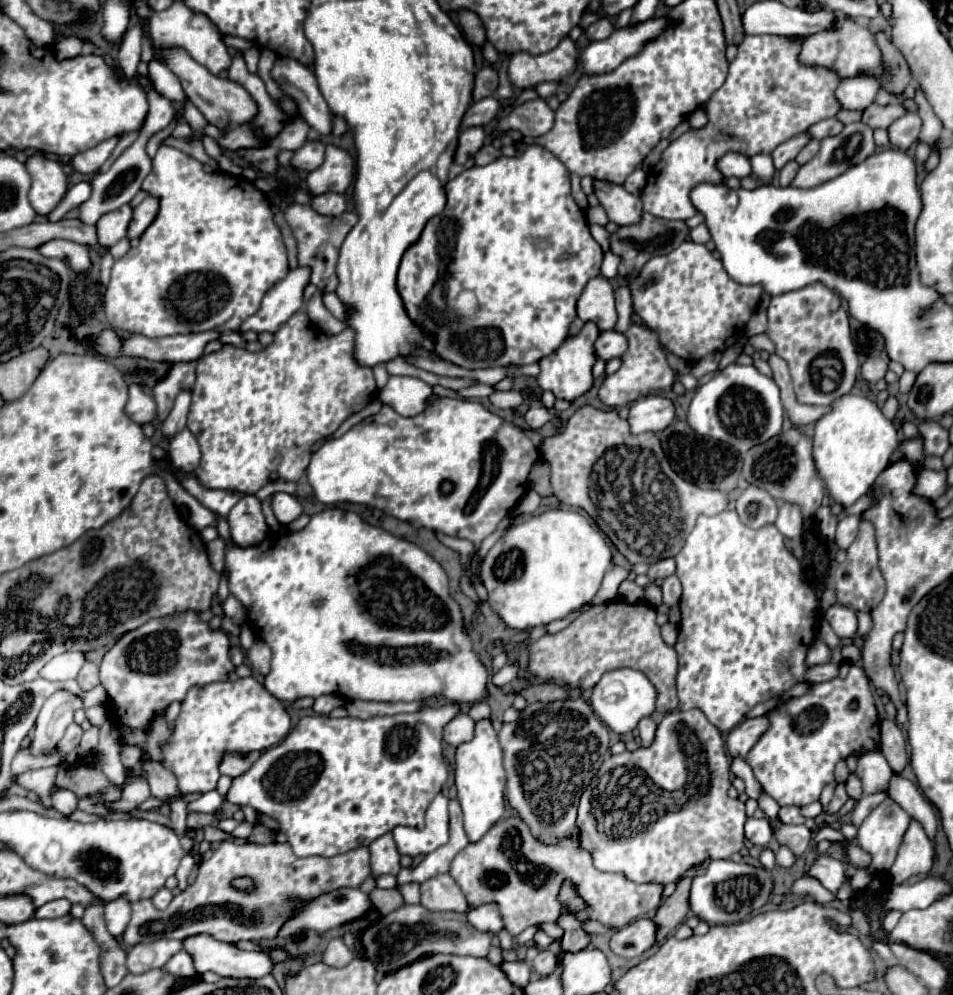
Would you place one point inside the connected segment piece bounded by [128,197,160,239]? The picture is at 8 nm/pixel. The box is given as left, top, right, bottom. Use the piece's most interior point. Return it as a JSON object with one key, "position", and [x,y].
{"position":[145,213]}

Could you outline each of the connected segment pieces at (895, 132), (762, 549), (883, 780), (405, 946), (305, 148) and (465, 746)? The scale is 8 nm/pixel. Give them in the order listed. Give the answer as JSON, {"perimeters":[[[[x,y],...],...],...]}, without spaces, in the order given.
{"perimeters":[[[[906,113],[904,117],[896,119],[888,127],[892,147],[900,149],[900,151],[906,151],[918,139],[920,127],[922,127],[922,119],[918,117],[918,113]]],[[[726,509],[726,511],[718,513],[718,515],[712,515],[712,517],[706,517],[706,515],[698,517],[696,527],[686,537],[686,545],[676,555],[676,575],[678,575],[678,579],[680,579],[682,587],[684,587],[684,593],[682,593],[682,599],[680,599],[682,625],[680,625],[678,641],[676,641],[676,647],[674,647],[676,653],[678,653],[678,659],[680,659],[680,667],[678,667],[678,699],[680,699],[680,705],[678,705],[678,709],[686,711],[686,709],[696,707],[720,731],[730,731],[736,723],[740,723],[744,719],[744,715],[754,705],[758,705],[758,703],[762,703],[766,699],[772,699],[776,695],[782,695],[792,685],[796,685],[796,681],[800,683],[804,679],[804,673],[808,669],[804,659],[806,659],[806,651],[808,651],[810,643],[814,641],[814,631],[816,631],[816,623],[818,623],[816,595],[802,581],[802,567],[800,567],[798,559],[784,547],[784,537],[780,535],[780,531],[774,525],[764,525],[760,529],[752,529],[752,527],[748,527],[748,525],[744,525],[740,521],[736,511],[730,511],[730,509]]],[[[864,753],[858,759],[858,767],[856,767],[856,775],[862,781],[862,789],[864,793],[880,793],[888,789],[888,783],[892,779],[892,769],[886,763],[882,753]]],[[[402,905],[400,909],[380,917],[368,929],[362,931],[364,957],[376,965],[376,971],[392,973],[412,961],[432,953],[454,953],[486,957],[490,949],[490,937],[468,925],[466,913],[434,913],[422,905]]],[[[306,141],[298,151],[294,151],[294,157],[290,159],[292,167],[299,171],[314,171],[324,161],[324,143],[320,141]]],[[[490,719],[476,723],[476,733],[470,743],[462,743],[456,751],[456,787],[458,801],[464,811],[464,831],[470,843],[480,841],[484,833],[504,815],[504,785],[506,773],[502,767],[502,747],[492,729]]]]}

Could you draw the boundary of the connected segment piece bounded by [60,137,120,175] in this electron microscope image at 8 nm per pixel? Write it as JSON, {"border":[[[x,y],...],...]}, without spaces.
{"border":[[[112,137],[108,141],[102,141],[100,145],[96,145],[94,149],[86,149],[84,153],[76,153],[72,157],[64,157],[60,155],[60,161],[64,165],[70,165],[74,171],[80,171],[80,173],[86,173],[86,175],[92,175],[96,171],[100,171],[106,163],[106,159],[110,157],[110,153],[114,151],[116,143],[120,141],[120,137]]]}

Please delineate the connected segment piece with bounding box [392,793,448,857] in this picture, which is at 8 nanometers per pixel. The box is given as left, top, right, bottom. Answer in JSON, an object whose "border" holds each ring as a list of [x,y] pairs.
{"border":[[[438,793],[426,809],[424,827],[396,827],[392,831],[396,847],[402,855],[426,855],[448,841],[448,799]]]}

